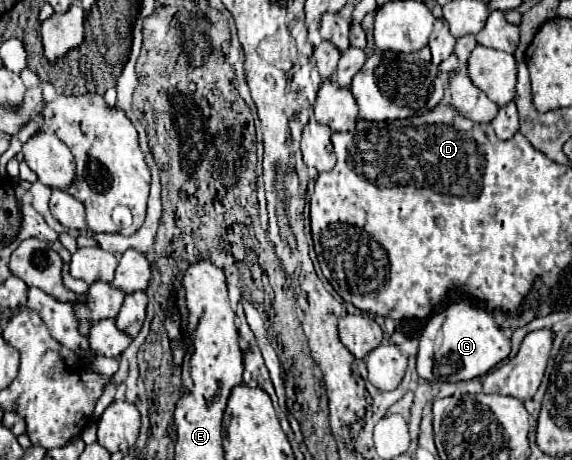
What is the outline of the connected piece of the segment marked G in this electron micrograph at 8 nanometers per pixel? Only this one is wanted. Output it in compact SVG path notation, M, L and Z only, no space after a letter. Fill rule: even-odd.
M459 299L429 317L417 353L417 373L431 383L469 381L485 375L499 361L507 359L509 351L511 343L495 325L493 315L485 307L473 305L469 299Z

